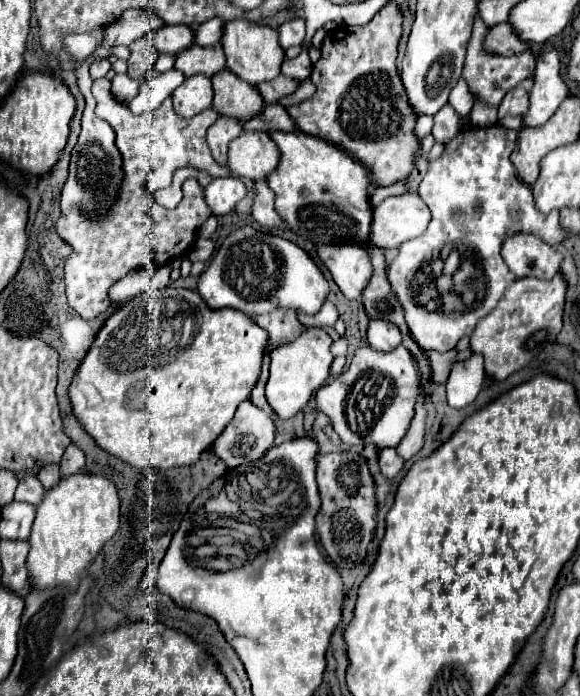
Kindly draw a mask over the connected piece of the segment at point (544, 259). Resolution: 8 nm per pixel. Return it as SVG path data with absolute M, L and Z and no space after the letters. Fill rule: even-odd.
M526 233L508 237L502 245L502 257L516 277L536 277L548 281L560 273L564 259L562 253L546 245L540 237Z

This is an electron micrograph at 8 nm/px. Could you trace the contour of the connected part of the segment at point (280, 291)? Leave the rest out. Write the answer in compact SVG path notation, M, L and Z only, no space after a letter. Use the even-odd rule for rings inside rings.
M246 225L230 233L216 249L208 269L200 275L198 293L214 309L232 307L254 315L270 313L274 307L288 307L314 315L328 295L328 281L304 249Z

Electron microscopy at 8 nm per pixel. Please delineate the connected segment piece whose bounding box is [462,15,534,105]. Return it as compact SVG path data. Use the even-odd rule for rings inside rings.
M480 15L474 17L474 31L472 31L472 39L468 43L468 55L466 55L466 65L464 65L464 73L462 77L466 79L466 83L470 85L470 91L474 95L478 95L480 99L484 99L490 105L498 105L502 101L502 97L506 95L506 91L514 89L514 85L518 85L520 81L528 79L534 71L534 53L532 51L524 51L520 55L512 55L512 57L490 57L486 53L482 53L482 37L486 37L486 27L480 25L484 23L480 19Z

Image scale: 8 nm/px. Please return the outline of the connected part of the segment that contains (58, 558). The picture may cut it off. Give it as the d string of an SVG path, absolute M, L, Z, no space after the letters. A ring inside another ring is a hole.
M76 473L62 479L56 487L46 491L38 505L36 519L30 533L28 573L34 589L48 589L66 585L74 591L82 573L94 561L98 551L112 539L120 523L120 499L116 485L100 475Z

